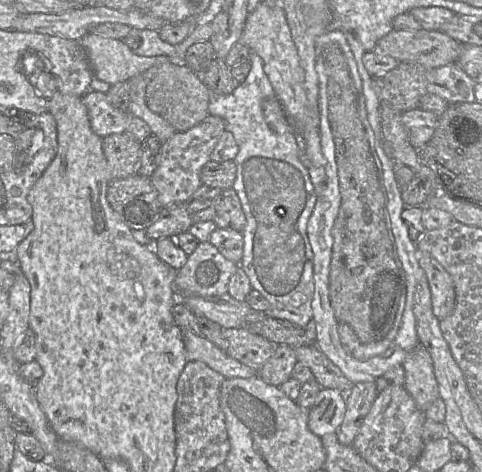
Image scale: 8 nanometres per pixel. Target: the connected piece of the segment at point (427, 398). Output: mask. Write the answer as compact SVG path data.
M418 344L407 354L403 367L405 370L404 387L417 407L425 412L440 397L432 358L425 347Z

